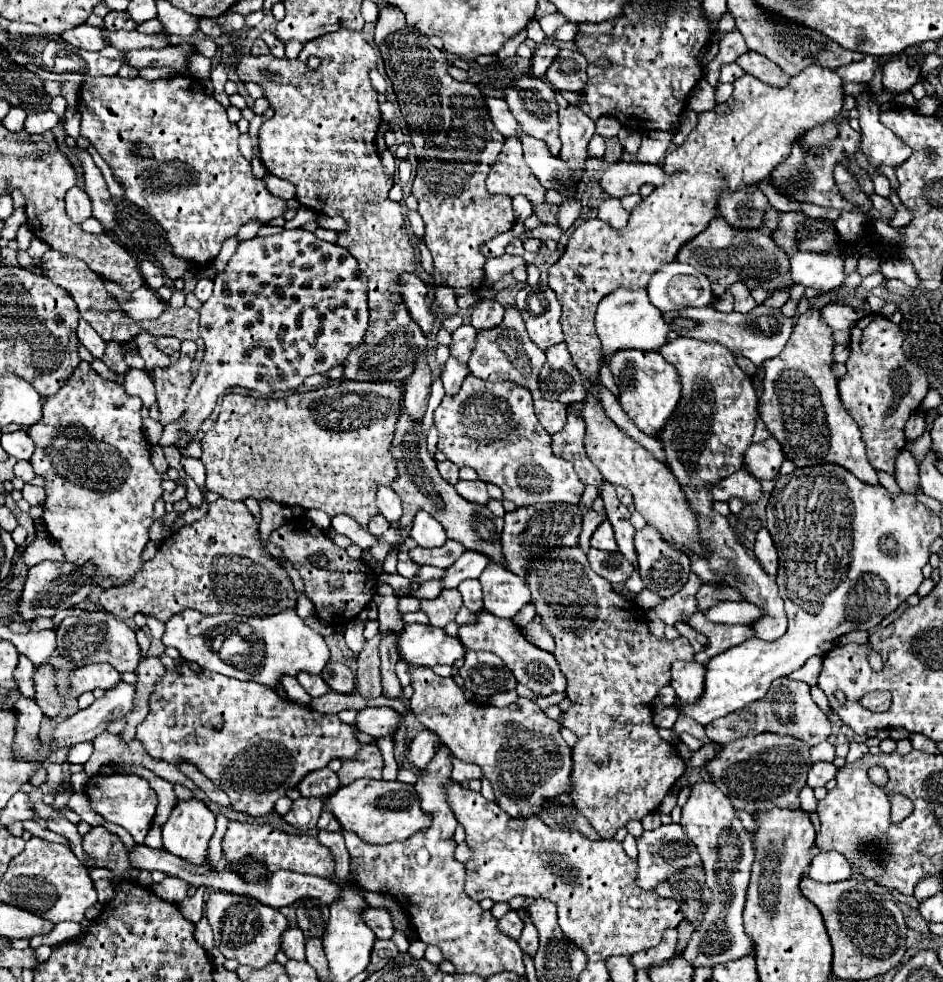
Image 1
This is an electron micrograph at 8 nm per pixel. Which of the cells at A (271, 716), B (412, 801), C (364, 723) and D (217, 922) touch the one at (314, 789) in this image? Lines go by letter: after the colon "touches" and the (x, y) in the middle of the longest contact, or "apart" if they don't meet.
A: touches (311, 772)
B: touches (333, 792)
C: apart
D: apart

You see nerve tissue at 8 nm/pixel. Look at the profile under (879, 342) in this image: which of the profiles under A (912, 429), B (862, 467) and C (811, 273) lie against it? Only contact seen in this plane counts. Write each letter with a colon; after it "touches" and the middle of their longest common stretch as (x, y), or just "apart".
A: touches (905, 423)
B: touches (856, 424)
C: apart

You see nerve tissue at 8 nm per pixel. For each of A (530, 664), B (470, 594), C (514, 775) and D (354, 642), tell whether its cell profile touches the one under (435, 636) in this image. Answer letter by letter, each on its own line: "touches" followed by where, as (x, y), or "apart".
A: touches (462, 643)
B: apart
C: touches (419, 666)
D: apart

